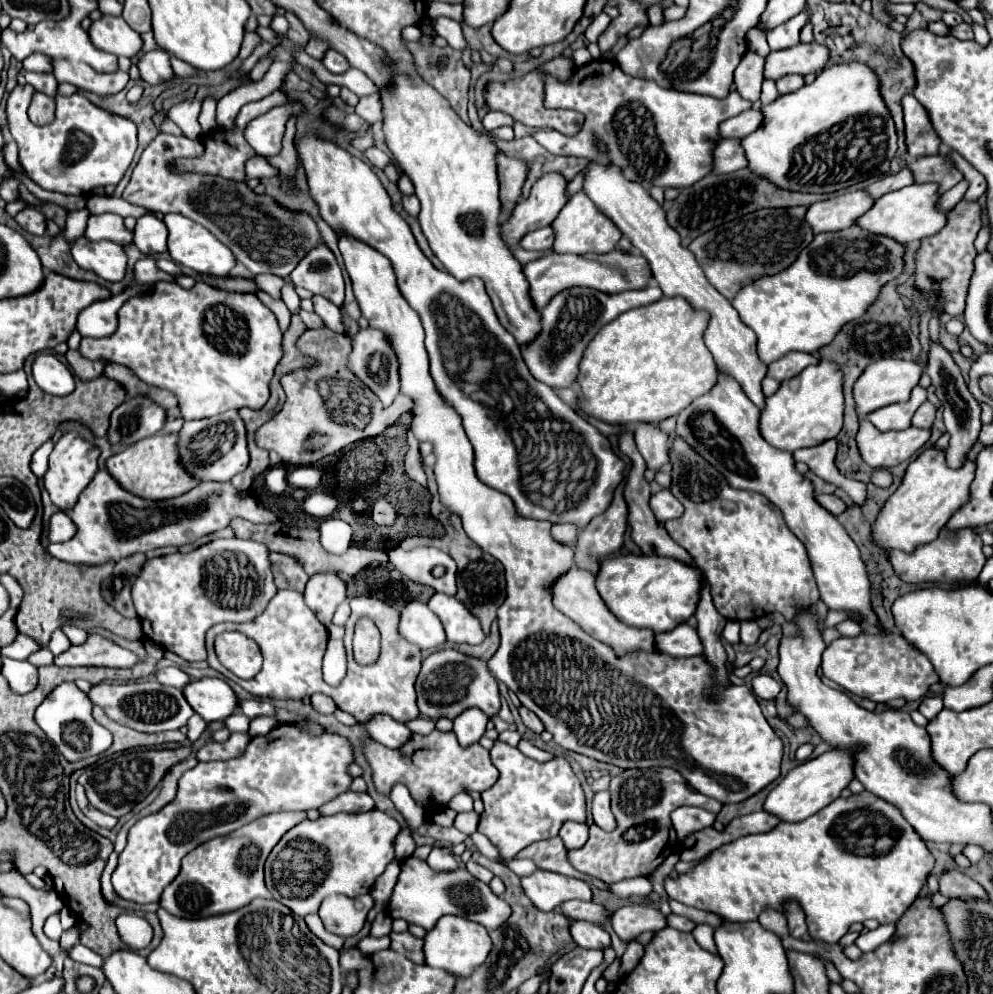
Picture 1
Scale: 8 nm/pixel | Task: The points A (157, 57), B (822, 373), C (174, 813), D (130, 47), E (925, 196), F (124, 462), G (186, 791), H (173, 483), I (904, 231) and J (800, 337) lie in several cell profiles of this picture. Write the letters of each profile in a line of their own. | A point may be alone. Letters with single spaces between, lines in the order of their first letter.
A
B
C G
D
E I
F H
J

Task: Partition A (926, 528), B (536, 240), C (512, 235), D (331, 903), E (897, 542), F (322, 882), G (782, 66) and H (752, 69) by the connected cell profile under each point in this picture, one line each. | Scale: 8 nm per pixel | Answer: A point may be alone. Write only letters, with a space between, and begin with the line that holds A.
A E
B
C
D
F
G
H

